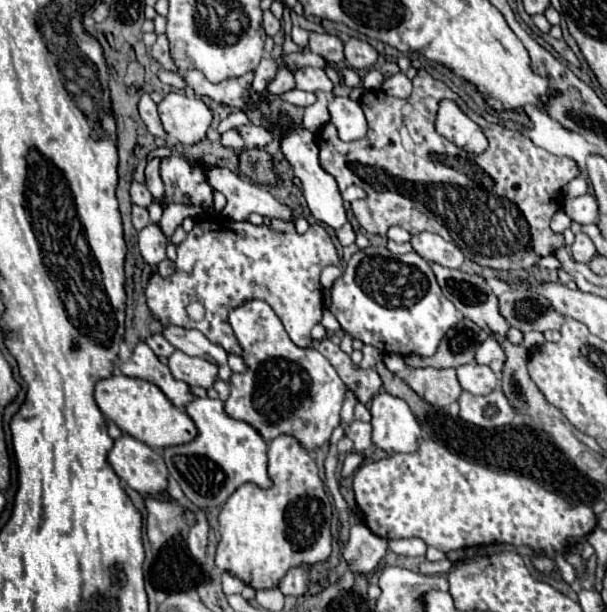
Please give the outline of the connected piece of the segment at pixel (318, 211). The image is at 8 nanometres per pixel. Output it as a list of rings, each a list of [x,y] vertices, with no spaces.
[[[274,114],[270,118],[266,118],[268,122],[268,128],[278,136],[278,142],[280,142],[280,150],[282,154],[286,156],[288,164],[292,166],[294,174],[302,180],[302,186],[304,186],[304,198],[308,202],[308,208],[312,212],[312,216],[324,224],[328,224],[330,228],[340,228],[340,224],[344,224],[348,218],[346,218],[346,210],[344,210],[344,200],[338,192],[338,184],[336,180],[332,180],[332,176],[328,176],[328,172],[324,172],[318,164],[318,148],[316,148],[316,136],[298,126],[288,114]]]

